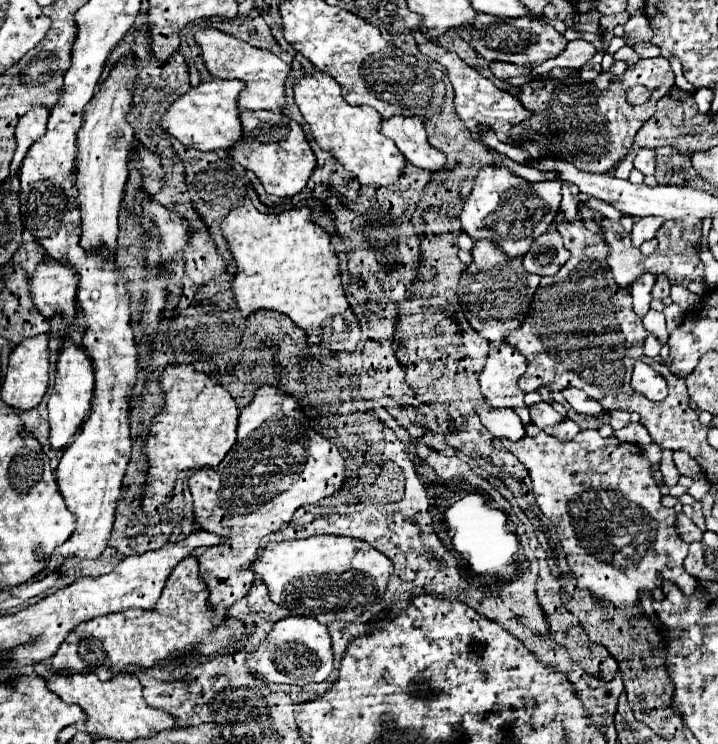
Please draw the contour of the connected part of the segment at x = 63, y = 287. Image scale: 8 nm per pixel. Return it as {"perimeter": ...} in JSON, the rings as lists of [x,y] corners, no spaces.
{"perimeter":[[[52,259],[42,263],[30,283],[30,293],[40,313],[46,317],[52,317],[56,313],[72,317],[76,279],[78,277],[74,277],[74,271],[66,265],[58,265]]]}

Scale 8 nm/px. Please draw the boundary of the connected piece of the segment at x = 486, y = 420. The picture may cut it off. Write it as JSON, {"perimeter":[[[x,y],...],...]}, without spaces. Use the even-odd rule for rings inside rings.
{"perimeter":[[[488,403],[478,405],[478,415],[482,425],[500,439],[520,441],[524,437],[524,425],[514,409],[494,409]]]}

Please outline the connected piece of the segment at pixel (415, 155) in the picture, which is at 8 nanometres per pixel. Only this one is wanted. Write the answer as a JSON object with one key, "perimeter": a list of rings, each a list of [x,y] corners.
{"perimeter":[[[418,117],[384,119],[382,135],[394,139],[398,149],[404,153],[404,157],[412,165],[416,165],[420,169],[428,169],[432,173],[444,169],[446,155],[428,143],[426,127]]]}

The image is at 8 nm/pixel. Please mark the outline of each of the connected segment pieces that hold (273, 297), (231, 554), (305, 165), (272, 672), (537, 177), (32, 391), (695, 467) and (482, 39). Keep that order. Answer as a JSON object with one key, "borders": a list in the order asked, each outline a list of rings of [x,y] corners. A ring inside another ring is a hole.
{"borders":[[[[242,205],[222,221],[222,233],[236,261],[234,295],[244,317],[256,309],[274,309],[300,325],[310,345],[318,343],[330,351],[356,351],[362,325],[342,287],[338,253],[332,249],[330,233],[312,219],[310,207],[266,215],[252,205]]],[[[262,385],[256,389],[252,401],[242,409],[236,445],[234,445],[234,449],[230,449],[230,453],[226,455],[222,465],[226,465],[226,467],[218,467],[214,473],[210,473],[210,469],[196,471],[188,479],[188,485],[190,485],[192,497],[194,497],[196,523],[200,523],[200,527],[206,531],[214,531],[224,537],[222,547],[198,549],[194,557],[200,563],[200,577],[208,585],[210,605],[228,609],[232,603],[236,603],[244,595],[248,595],[248,591],[252,587],[254,573],[250,569],[242,569],[242,565],[256,561],[260,539],[264,535],[276,533],[284,525],[288,525],[298,507],[302,507],[306,503],[318,503],[320,499],[338,493],[346,481],[346,473],[344,473],[346,463],[344,463],[338,447],[326,435],[314,431],[308,425],[308,417],[304,413],[304,409],[292,395],[284,393],[282,389],[278,389],[274,385]]],[[[242,111],[240,117],[244,141],[242,145],[230,149],[234,161],[238,161],[244,169],[252,171],[262,181],[272,201],[292,197],[302,191],[312,171],[316,169],[316,157],[304,135],[304,129],[284,113],[274,111]]],[[[288,615],[272,627],[258,651],[248,657],[248,669],[266,683],[308,685],[320,683],[332,673],[332,659],[334,655],[328,627],[310,617]]],[[[500,157],[500,165],[510,169],[512,173],[516,173],[518,177],[526,179],[526,181],[554,181],[556,179],[556,173],[548,171],[548,173],[542,173],[540,169],[536,169],[532,163],[516,163],[516,161],[510,161],[508,157]]],[[[48,333],[24,339],[10,353],[6,377],[2,379],[2,399],[16,409],[32,409],[48,389]]],[[[674,451],[674,463],[676,463],[680,475],[698,479],[700,473],[702,473],[702,467],[700,467],[700,465],[698,465],[686,451]]],[[[480,13],[474,21],[474,29],[470,31],[472,31],[472,41],[470,41],[472,49],[488,61],[508,61],[534,69],[566,49],[564,35],[560,35],[552,25],[542,25],[540,21],[528,17],[510,19],[510,17],[490,17]]]]}

